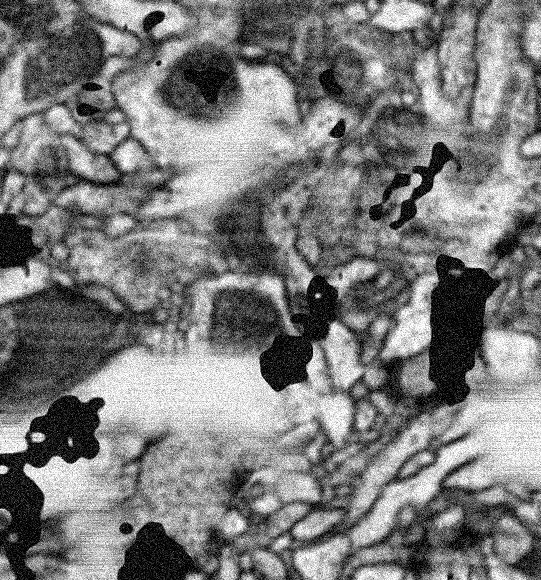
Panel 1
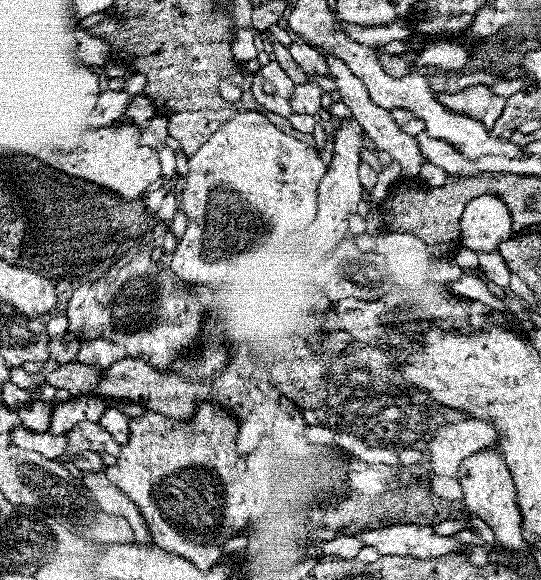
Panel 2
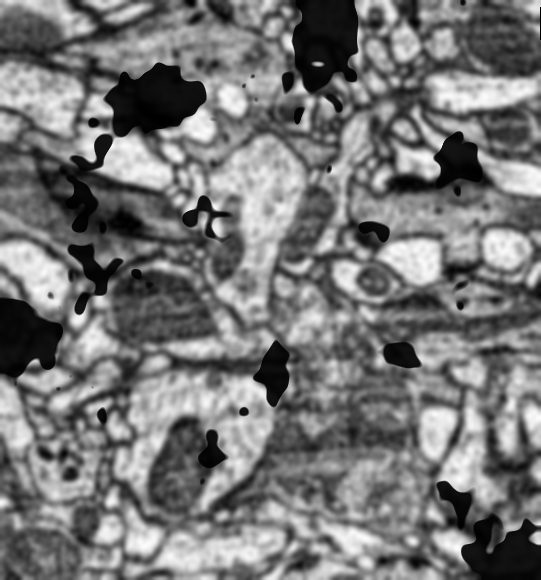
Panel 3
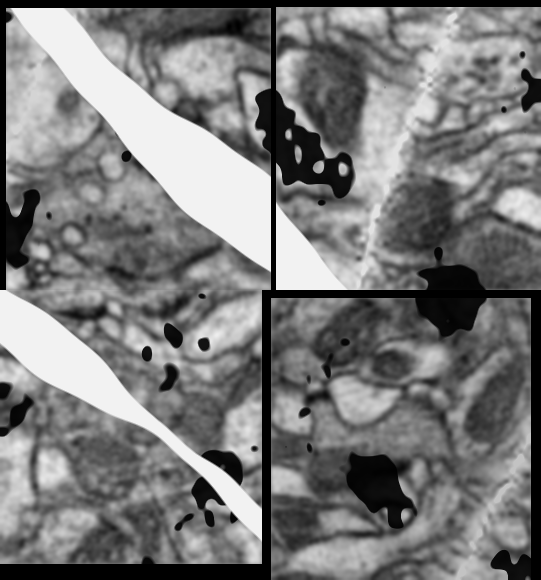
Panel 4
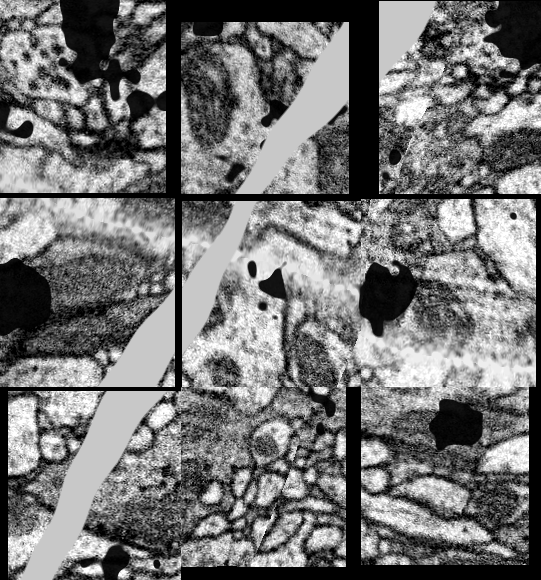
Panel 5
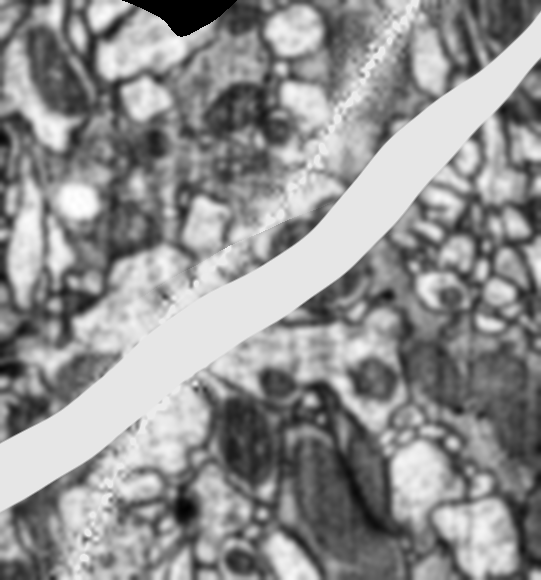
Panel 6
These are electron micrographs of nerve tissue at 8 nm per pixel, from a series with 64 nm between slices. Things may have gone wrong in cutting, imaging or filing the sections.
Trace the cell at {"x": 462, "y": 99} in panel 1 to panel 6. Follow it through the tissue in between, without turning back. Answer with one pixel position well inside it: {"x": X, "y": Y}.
{"x": 143, "y": 98}

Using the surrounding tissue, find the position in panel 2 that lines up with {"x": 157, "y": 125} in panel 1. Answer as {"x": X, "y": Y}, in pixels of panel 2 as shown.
{"x": 147, "y": 461}

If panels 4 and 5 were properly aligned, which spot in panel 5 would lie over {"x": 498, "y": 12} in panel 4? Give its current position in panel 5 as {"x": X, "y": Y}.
{"x": 36, "y": 4}

